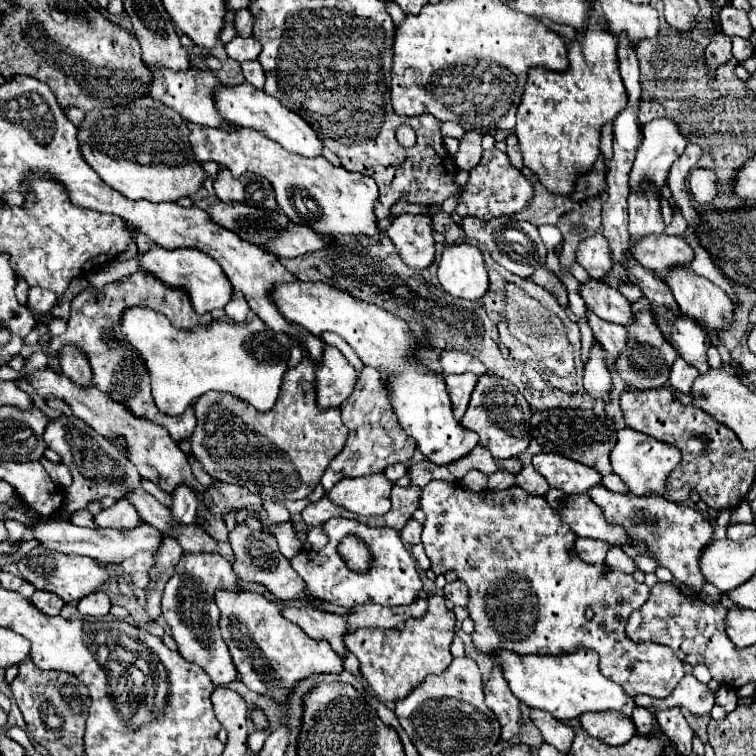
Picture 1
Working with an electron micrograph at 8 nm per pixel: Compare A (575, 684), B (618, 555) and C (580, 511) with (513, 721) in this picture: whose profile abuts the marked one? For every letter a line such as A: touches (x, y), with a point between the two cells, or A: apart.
A: touches (555, 655)
B: touches (616, 570)
C: touches (559, 517)

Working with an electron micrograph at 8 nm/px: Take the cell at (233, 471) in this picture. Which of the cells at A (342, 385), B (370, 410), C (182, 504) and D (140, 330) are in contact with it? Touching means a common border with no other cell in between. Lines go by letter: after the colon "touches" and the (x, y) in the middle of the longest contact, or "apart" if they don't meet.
A: touches (316, 394)
B: touches (342, 448)
C: apart
D: touches (246, 400)

